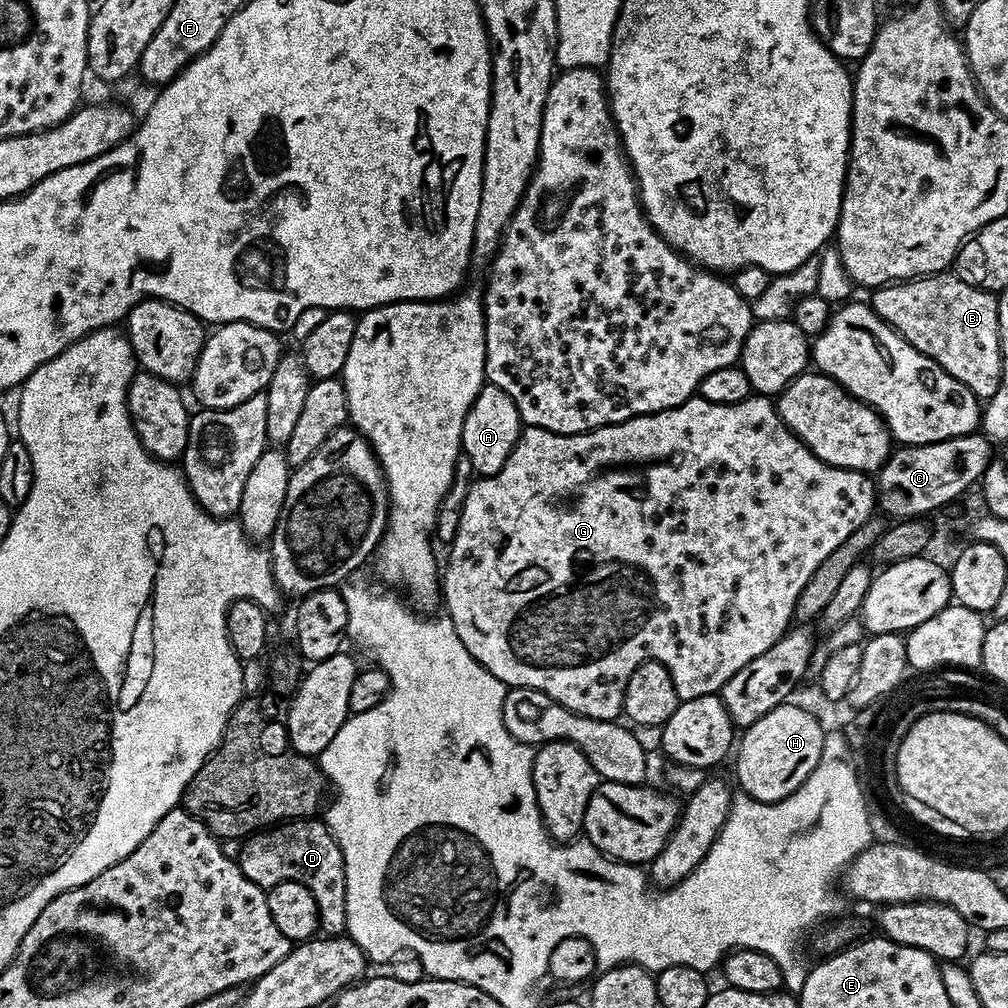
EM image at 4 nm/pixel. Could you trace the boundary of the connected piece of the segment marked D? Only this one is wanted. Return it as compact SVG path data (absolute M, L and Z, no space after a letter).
M323 819L285 820L253 832L241 843L238 863L242 874L265 890L291 880L306 886L306 890L314 894L323 931L330 936L339 936L347 929L344 859L334 834Z

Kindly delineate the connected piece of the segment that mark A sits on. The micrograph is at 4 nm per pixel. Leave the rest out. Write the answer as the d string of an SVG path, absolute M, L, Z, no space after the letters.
M485 383L479 394L474 398L470 410L464 419L460 446L463 455L468 456L477 477L493 476L506 466L506 458L515 450L520 440L522 421L510 394L506 390L498 390L498 386Z

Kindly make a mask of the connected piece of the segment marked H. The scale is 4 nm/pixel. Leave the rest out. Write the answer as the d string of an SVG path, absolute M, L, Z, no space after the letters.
M792 703L779 704L774 710L770 710L770 714L762 714L762 718L758 718L758 722L743 729L741 736L744 737L741 740L739 737L738 747L734 752L736 776L740 779L741 786L744 787L741 789L747 795L767 804L784 800L791 792L798 790L798 786L802 786L802 782L806 782L806 778L810 778L814 766L818 766L818 762L822 758L825 725L820 725L820 720L814 713L807 712L806 709L799 708L798 705Z

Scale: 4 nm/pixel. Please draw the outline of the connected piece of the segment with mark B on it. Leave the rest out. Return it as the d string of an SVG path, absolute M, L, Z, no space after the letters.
M945 270L934 276L921 276L895 284L884 284L871 293L875 312L914 350L926 354L946 374L966 386L986 402L1000 385L1000 301L991 292L962 282L955 271Z

